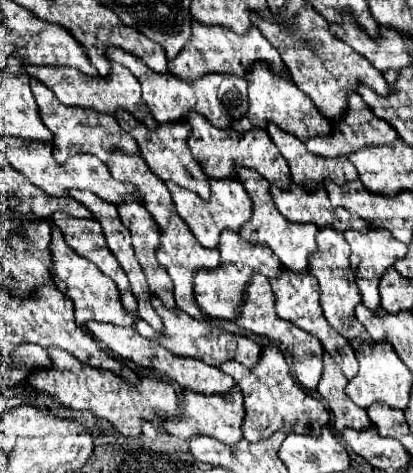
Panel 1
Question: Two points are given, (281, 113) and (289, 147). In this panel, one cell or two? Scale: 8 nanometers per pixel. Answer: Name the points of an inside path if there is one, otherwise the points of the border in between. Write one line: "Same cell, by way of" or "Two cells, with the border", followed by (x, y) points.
Two cells, with the border (266, 131), (267, 125), (271, 123), (304, 141)

